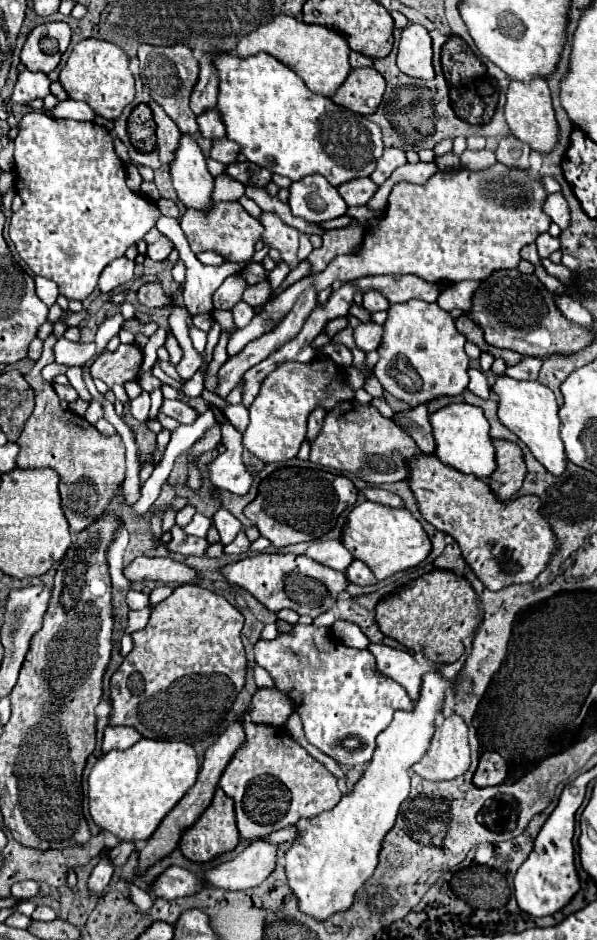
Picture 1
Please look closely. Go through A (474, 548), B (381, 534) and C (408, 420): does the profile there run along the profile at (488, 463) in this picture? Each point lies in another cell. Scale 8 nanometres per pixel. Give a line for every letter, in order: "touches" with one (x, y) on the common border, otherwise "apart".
A: touches (458, 469)
B: apart
C: touches (432, 434)

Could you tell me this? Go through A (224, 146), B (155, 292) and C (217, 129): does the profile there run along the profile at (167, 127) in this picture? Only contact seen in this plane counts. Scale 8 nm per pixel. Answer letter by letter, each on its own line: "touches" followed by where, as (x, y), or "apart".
A: apart
B: apart
C: apart

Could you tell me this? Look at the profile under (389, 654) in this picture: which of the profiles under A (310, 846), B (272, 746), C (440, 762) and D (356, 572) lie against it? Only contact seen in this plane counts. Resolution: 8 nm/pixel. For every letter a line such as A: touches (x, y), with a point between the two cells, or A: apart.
A: touches (422, 683)
B: apart
C: apart
D: apart

